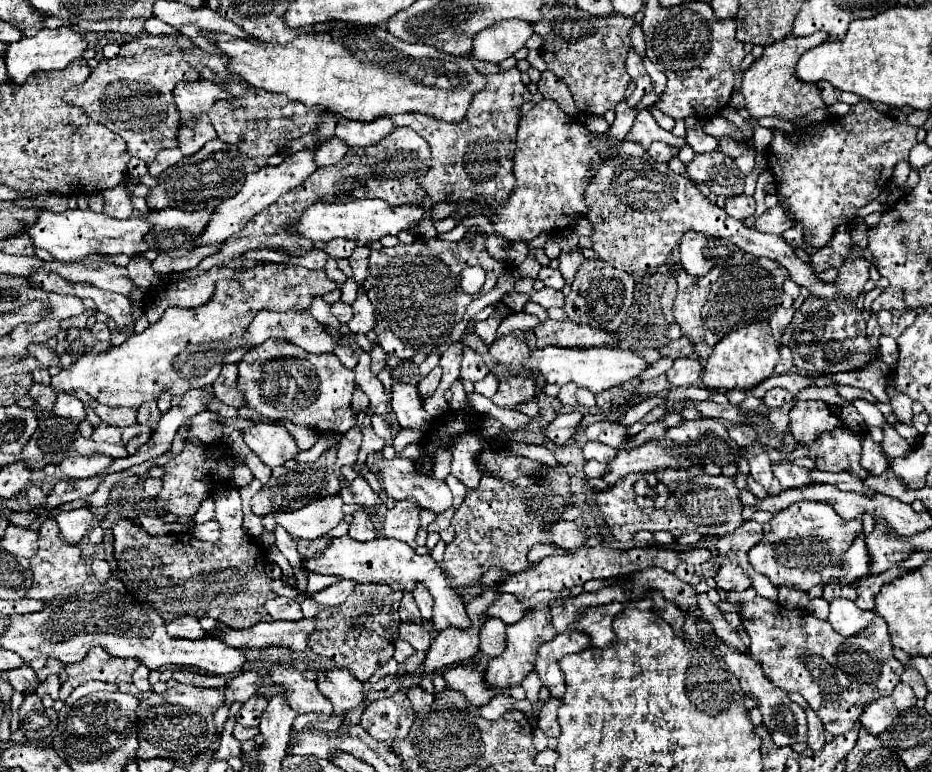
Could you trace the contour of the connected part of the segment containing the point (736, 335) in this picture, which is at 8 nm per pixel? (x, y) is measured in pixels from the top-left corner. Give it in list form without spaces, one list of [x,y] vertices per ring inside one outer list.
[[[758,321],[742,331],[734,331],[726,335],[706,359],[706,367],[702,373],[702,383],[714,391],[730,391],[730,389],[750,389],[768,379],[774,373],[774,367],[780,361],[780,351],[770,333],[768,321]]]

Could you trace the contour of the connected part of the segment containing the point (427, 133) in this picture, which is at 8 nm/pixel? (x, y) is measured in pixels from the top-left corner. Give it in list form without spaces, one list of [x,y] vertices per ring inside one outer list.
[[[514,67],[510,71],[486,75],[486,89],[472,95],[472,103],[460,123],[446,123],[422,113],[390,115],[394,125],[414,129],[418,135],[424,135],[430,145],[432,167],[418,177],[418,183],[430,197],[432,205],[440,201],[456,205],[452,219],[462,221],[464,217],[492,215],[508,201],[514,189],[512,155],[518,129],[518,109],[530,99],[532,95],[522,83],[520,71]]]

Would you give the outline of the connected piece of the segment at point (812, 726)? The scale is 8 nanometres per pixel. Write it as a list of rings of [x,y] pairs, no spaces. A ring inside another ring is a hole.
[[[806,709],[806,715],[808,715],[808,745],[812,747],[814,753],[818,753],[826,743],[824,741],[824,725],[812,709]]]

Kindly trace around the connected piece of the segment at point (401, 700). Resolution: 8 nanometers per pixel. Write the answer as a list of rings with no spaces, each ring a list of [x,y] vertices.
[[[398,691],[388,699],[372,701],[364,713],[360,725],[376,739],[392,743],[396,739],[404,739],[414,723],[414,711],[410,707],[408,697]]]

